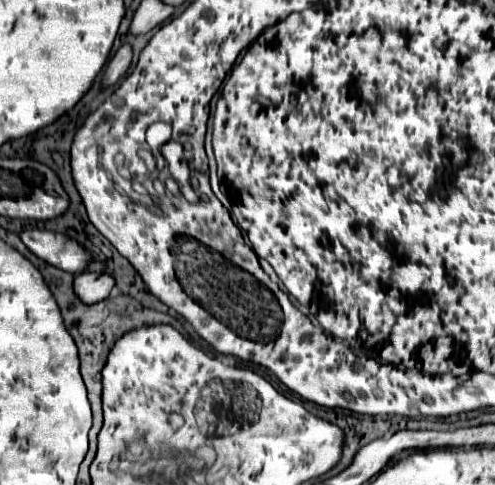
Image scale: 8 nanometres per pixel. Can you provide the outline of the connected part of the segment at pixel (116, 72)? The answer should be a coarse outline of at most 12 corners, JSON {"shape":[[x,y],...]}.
{"shape":[[121,45],[107,65],[103,85],[115,85],[133,59],[131,45]]}

